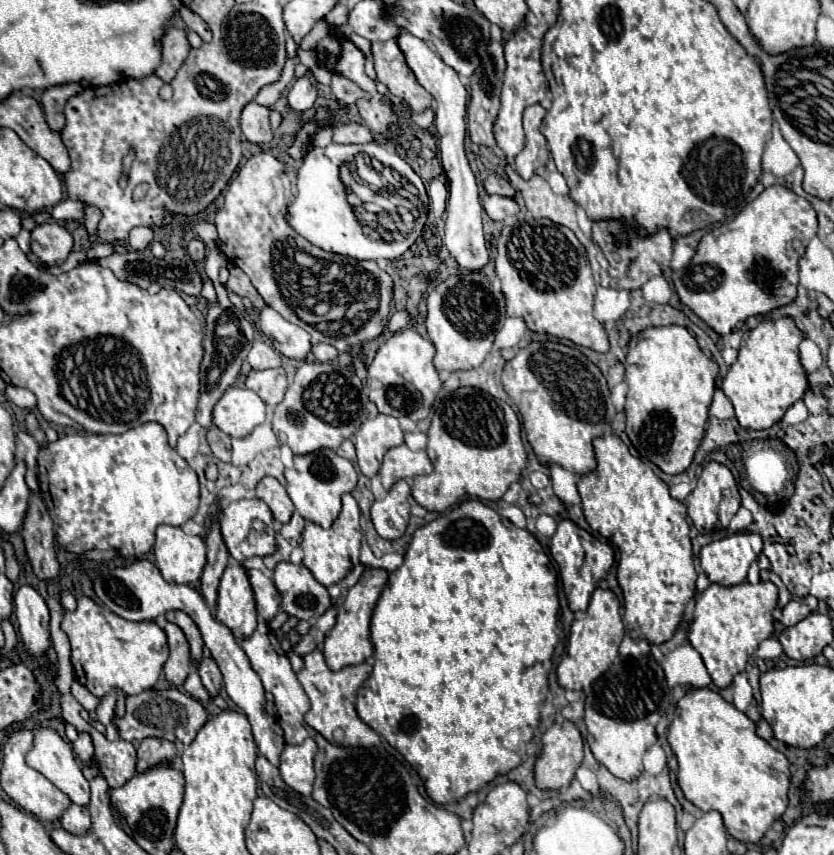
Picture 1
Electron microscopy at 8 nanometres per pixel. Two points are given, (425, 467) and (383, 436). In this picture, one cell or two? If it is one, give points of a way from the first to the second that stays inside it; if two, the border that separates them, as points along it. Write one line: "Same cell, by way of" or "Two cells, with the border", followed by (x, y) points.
Two cells, with the border (379, 474), (381, 462), (383, 461), (384, 455), (388, 452), (388, 449), (404, 444)

